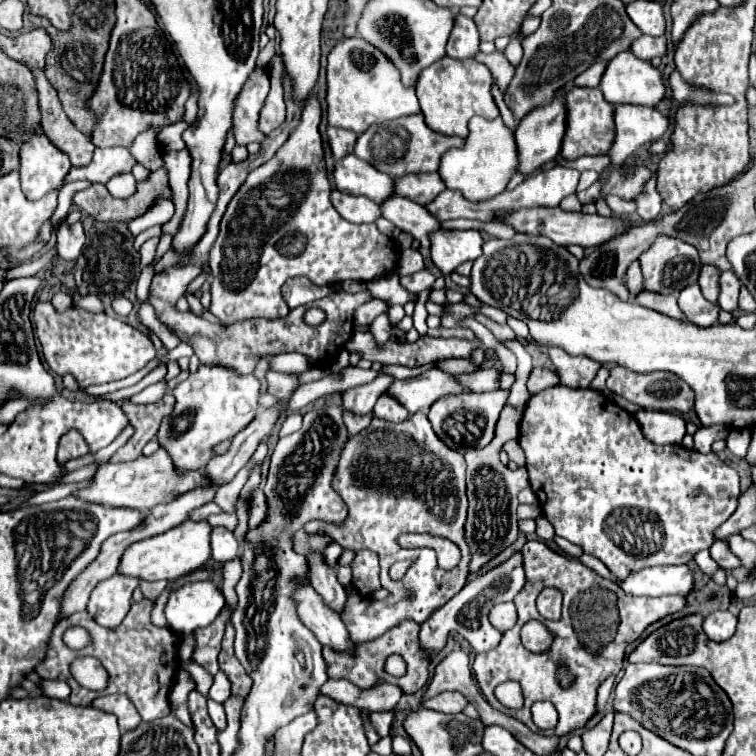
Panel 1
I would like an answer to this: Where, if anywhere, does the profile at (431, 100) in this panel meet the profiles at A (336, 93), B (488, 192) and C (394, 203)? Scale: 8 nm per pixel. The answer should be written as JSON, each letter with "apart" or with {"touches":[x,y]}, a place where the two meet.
{"A":{"touches":[417,98]},"B":{"touches":[481,117]},"C":"apart"}

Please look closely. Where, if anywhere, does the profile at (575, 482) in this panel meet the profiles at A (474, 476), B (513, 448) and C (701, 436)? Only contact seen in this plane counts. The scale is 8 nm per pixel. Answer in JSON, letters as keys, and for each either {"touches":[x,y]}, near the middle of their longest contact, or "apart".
{"A":{"touches":[520,425]},"B":{"touches":[522,450]},"C":{"touches":[701,452]}}

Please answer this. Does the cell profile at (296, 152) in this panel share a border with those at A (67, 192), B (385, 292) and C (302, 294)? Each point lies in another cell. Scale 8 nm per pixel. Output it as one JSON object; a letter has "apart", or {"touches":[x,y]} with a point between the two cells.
{"A":"apart","B":{"touches":[378,275]},"C":{"touches":[305,277]}}

